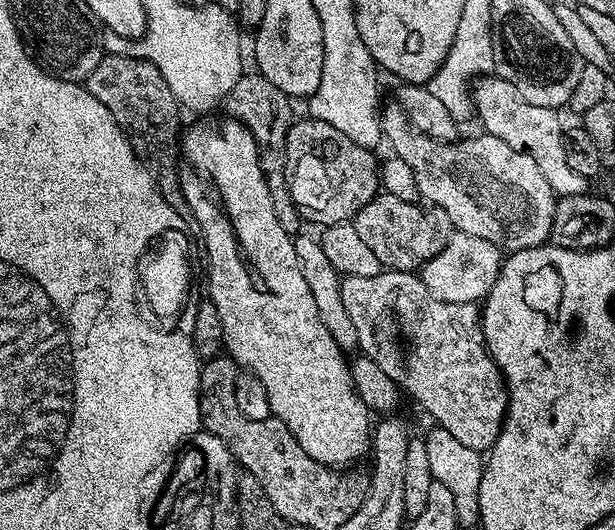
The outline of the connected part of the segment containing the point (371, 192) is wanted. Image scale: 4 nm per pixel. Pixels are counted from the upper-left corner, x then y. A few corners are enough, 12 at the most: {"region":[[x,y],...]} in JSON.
{"region":[[311,115],[284,135],[305,222],[351,222],[381,192],[373,150]]}

